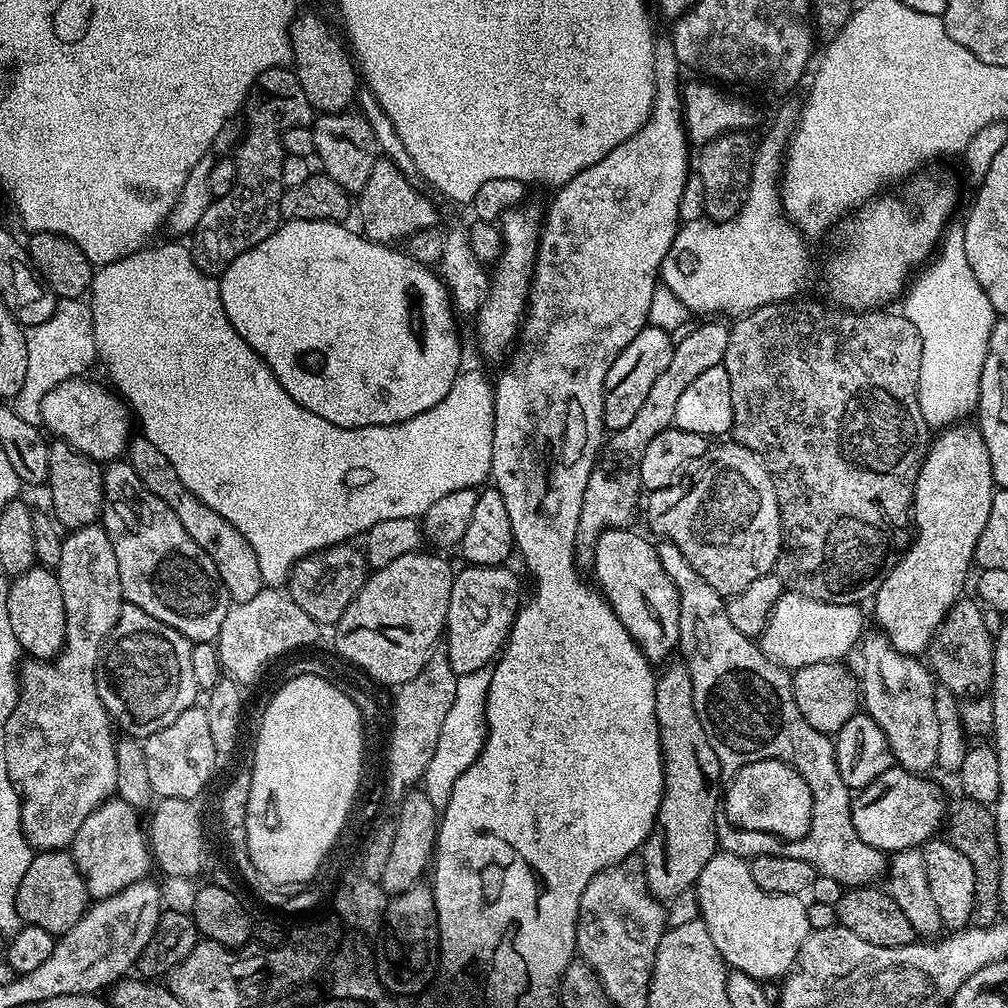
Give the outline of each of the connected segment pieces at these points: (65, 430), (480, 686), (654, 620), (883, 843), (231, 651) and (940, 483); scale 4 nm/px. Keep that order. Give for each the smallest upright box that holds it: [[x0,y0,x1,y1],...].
[[42,378,134,462],[422,668,491,810],[596,527,680,662],[852,766,946,854],[214,586,318,682],[874,426,994,656]]

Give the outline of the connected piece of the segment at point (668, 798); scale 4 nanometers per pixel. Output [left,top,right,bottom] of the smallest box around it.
[642,663,722,902]

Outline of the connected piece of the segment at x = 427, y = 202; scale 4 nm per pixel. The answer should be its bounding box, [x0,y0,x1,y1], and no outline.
[358,158,437,245]

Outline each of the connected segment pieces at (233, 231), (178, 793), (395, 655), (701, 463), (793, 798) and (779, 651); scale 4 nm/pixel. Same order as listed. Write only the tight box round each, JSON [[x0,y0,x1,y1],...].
[[190,66,314,274],[142,706,215,801],[334,551,454,686],[647,443,782,598],[724,759,813,841],[758,591,865,670]]

